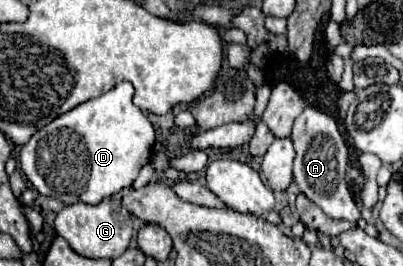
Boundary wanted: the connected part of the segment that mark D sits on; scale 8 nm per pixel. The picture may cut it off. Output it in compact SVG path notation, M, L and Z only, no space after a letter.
M123 81L123 83L117 83L113 89L109 89L107 93L77 105L69 113L57 117L55 121L39 129L27 141L27 145L23 145L19 153L19 167L23 175L29 179L29 183L41 195L59 199L65 205L77 203L77 201L97 205L105 197L111 197L125 187L131 187L139 175L139 169L149 163L151 149L155 143L153 125L149 123L147 115L133 105L131 99L133 99L133 85L129 81Z

